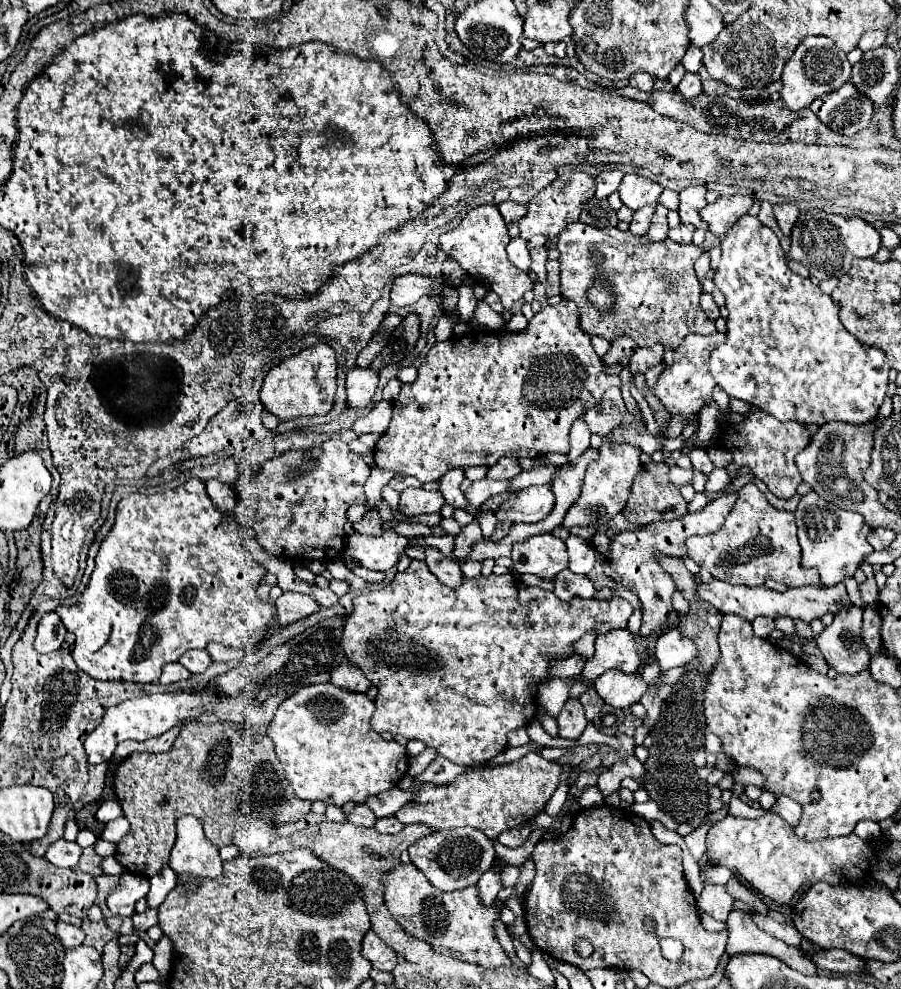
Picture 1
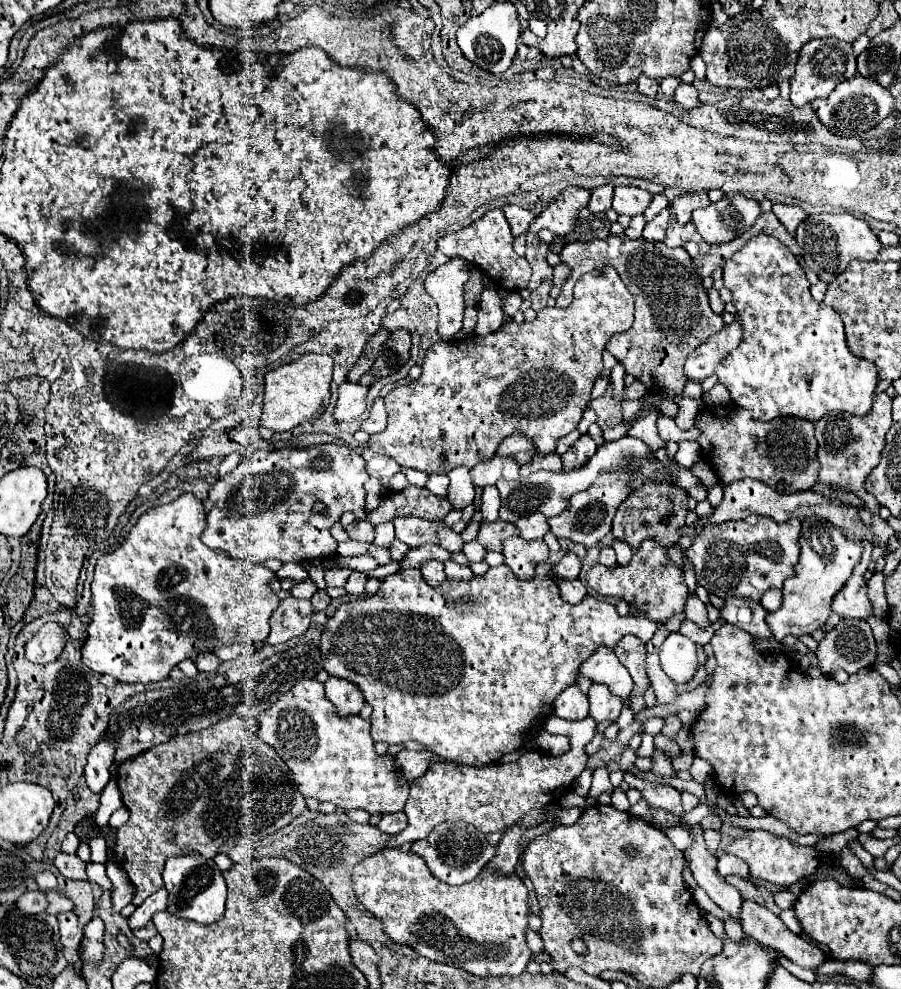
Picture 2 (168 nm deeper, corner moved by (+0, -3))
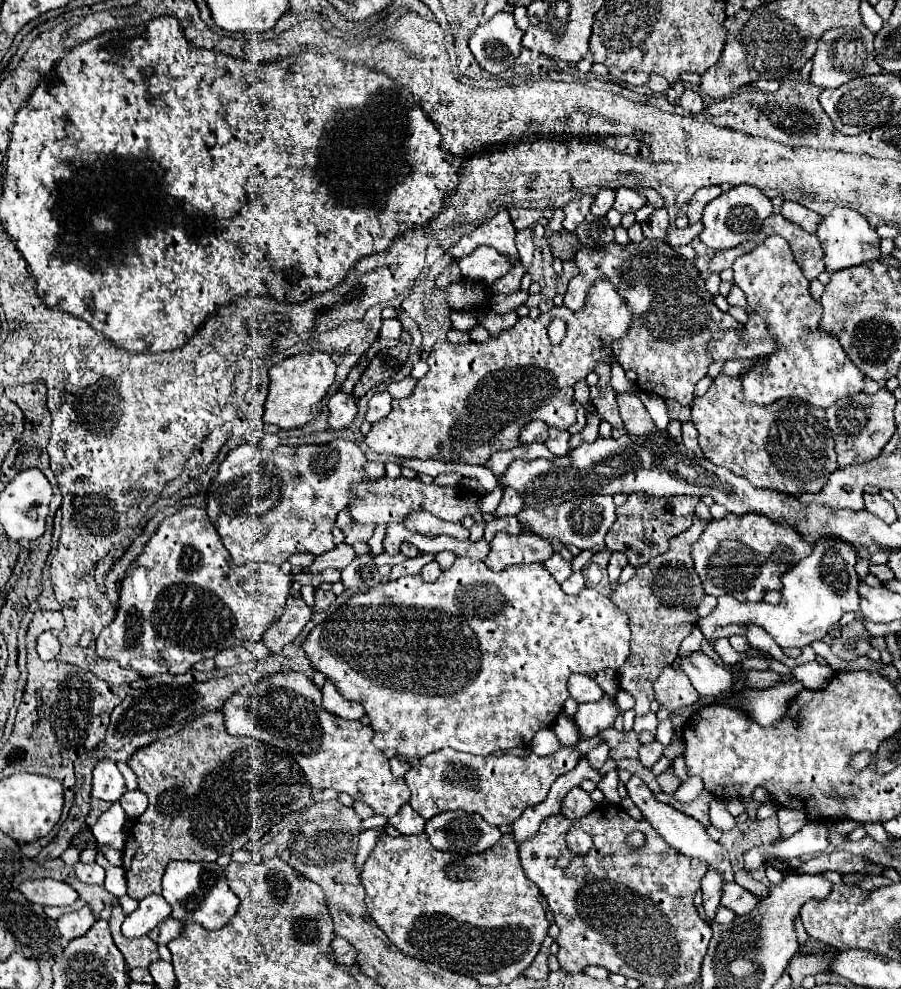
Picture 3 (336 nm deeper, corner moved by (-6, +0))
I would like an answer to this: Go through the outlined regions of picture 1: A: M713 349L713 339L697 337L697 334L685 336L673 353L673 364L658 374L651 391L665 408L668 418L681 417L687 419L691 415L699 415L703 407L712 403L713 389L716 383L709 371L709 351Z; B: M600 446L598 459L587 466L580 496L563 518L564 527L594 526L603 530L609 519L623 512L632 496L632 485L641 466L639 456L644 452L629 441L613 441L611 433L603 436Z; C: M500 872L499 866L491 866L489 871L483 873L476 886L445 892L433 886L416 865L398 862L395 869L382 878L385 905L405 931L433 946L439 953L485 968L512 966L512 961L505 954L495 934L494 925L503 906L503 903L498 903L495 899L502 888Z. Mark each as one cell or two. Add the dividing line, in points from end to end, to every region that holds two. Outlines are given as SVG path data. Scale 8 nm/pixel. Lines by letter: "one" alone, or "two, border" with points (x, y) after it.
A: one
B: one
C: two, border (477, 886), (478, 898), (485, 906), (492, 905), (496, 901)

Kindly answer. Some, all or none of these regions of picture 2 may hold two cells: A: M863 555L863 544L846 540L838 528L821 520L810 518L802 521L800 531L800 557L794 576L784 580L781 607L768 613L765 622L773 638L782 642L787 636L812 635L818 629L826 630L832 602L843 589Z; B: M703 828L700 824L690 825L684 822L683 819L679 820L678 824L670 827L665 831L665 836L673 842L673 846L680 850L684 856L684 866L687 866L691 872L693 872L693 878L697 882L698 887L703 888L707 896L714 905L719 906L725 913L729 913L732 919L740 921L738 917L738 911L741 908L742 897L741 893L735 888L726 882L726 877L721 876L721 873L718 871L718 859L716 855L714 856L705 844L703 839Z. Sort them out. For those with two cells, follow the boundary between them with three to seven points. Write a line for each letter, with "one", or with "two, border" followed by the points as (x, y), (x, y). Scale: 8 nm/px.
A: one
B: two, border (678, 824), (682, 825), (692, 837), (692, 842), (684, 852)

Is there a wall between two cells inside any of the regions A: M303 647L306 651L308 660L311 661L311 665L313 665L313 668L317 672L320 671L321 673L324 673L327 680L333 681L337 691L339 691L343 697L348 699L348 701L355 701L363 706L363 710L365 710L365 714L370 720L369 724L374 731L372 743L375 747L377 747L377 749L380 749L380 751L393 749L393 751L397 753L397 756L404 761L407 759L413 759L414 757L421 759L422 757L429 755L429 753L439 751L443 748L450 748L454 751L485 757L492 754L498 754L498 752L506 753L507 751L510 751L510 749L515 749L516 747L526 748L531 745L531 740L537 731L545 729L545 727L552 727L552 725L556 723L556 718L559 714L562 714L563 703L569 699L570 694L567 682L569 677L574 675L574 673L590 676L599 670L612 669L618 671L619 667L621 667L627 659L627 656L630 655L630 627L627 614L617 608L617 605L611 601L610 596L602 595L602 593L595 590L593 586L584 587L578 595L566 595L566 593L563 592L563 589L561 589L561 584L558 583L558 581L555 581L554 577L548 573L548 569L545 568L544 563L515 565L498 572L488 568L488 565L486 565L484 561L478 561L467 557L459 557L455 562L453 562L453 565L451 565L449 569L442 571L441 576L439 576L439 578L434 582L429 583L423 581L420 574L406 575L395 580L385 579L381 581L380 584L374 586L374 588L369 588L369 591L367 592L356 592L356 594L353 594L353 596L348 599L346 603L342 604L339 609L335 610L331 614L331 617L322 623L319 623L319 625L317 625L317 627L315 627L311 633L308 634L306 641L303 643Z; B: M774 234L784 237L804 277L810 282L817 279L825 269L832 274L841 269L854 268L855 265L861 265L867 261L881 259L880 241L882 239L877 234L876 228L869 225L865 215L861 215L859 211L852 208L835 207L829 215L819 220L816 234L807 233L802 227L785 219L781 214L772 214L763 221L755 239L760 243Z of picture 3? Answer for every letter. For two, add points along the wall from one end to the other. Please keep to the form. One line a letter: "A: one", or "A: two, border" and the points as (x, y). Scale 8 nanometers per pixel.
A: one
B: two, border (816, 234), (822, 249), (822, 263), (826, 268)

